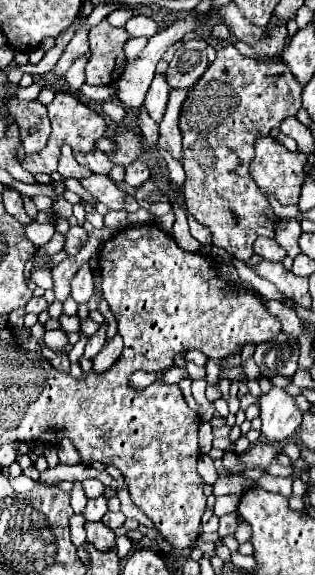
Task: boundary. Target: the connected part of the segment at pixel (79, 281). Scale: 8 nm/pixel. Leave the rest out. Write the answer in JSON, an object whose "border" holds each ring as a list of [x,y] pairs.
{"border":[[[83,264],[79,268],[79,272],[75,274],[75,278],[71,280],[71,298],[77,302],[77,304],[87,304],[93,296],[93,274],[91,274],[91,268],[89,264]]]}

